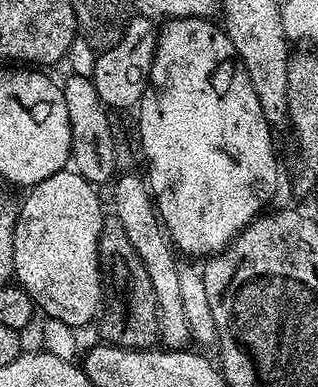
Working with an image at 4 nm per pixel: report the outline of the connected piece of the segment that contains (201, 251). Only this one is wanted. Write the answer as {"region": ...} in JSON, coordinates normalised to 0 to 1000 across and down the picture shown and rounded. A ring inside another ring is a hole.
{"region":[[[566,41],[522,54],[525,62],[497,75],[487,109],[487,147],[475,163],[475,202],[431,271],[437,289],[437,362],[450,370],[450,403],[462,411],[459,463],[469,468],[475,501],[487,522],[487,545],[500,550],[500,566],[522,607],[541,633],[566,654],[588,661],[638,661],[660,667],[689,659],[733,628],[752,602],[783,587],[843,535],[840,525],[865,506],[877,486],[877,413],[865,406],[865,372],[852,364],[855,323],[840,318],[821,264],[808,253],[808,233],[796,233],[796,212],[783,212],[783,191],[770,171],[752,155],[745,129],[733,109],[714,93],[698,70],[689,72],[660,49],[635,41]]]}

